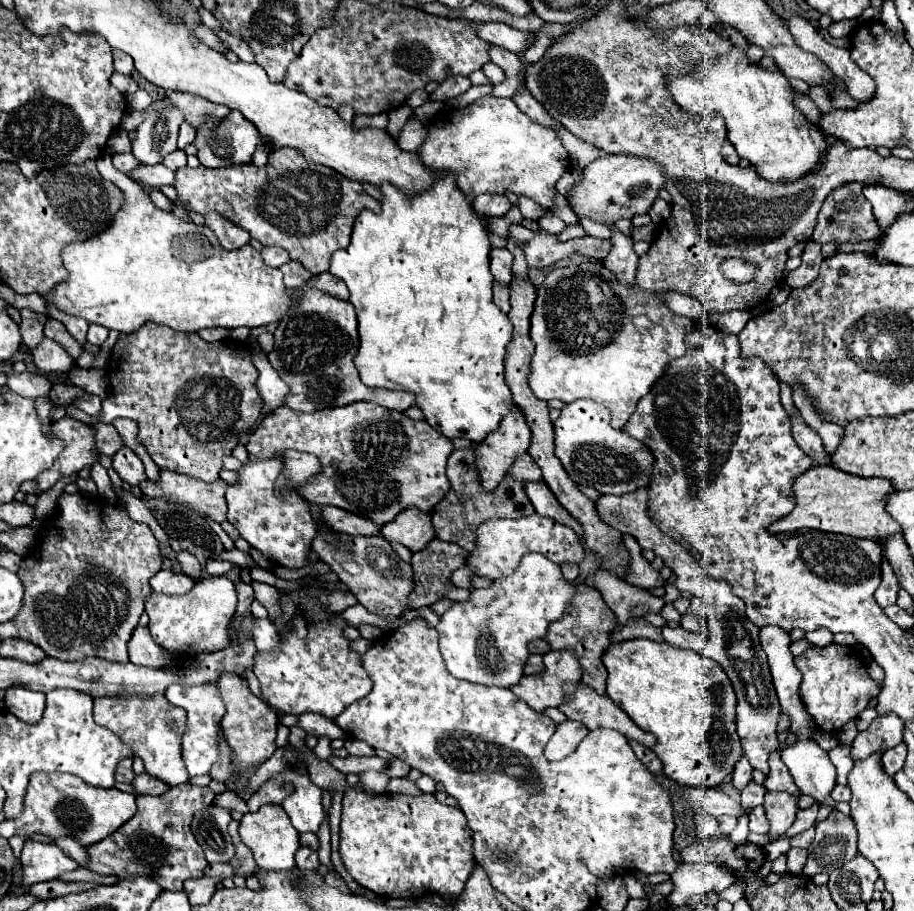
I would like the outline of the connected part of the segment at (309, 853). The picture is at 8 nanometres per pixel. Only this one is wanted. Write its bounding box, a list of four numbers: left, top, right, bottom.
[295,846,319,868]

